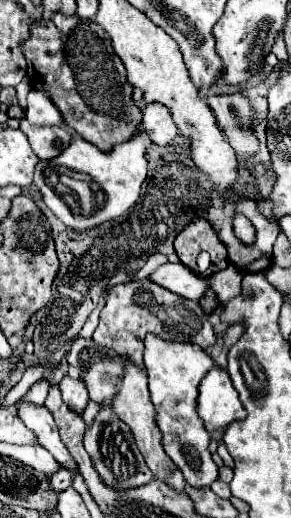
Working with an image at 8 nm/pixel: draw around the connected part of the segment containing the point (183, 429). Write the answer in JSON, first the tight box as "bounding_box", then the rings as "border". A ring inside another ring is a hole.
{"bounding_box":[144,335,218,489],"border":[[[146,335],[144,345],[148,389],[152,395],[152,403],[158,411],[156,421],[164,435],[164,449],[168,451],[168,457],[178,465],[188,485],[196,489],[210,487],[218,479],[218,465],[212,461],[208,451],[210,433],[204,429],[202,419],[196,413],[196,397],[198,385],[202,377],[214,367],[214,361],[198,345],[192,343],[164,341],[156,335]]]}

